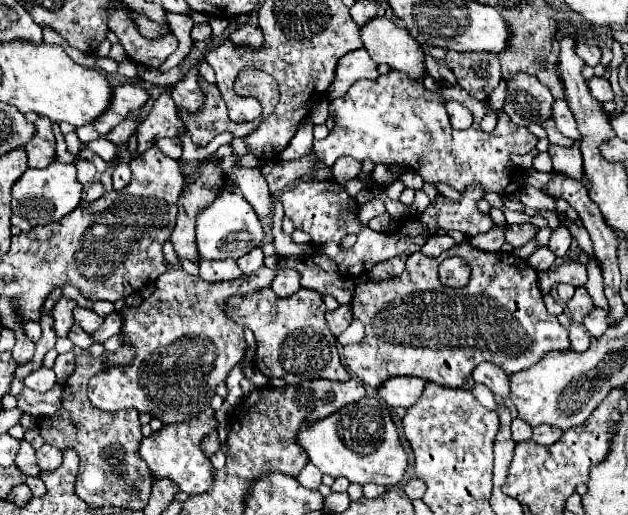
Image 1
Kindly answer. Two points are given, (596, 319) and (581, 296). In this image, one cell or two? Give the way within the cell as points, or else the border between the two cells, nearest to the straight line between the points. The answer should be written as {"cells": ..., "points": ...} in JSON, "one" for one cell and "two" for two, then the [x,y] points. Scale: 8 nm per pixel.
{"cells":"two","points":[[582,322],[584,320],[584,317],[588,315],[588,313],[590,313],[590,311],[592,311],[592,309],[595,306]]}

